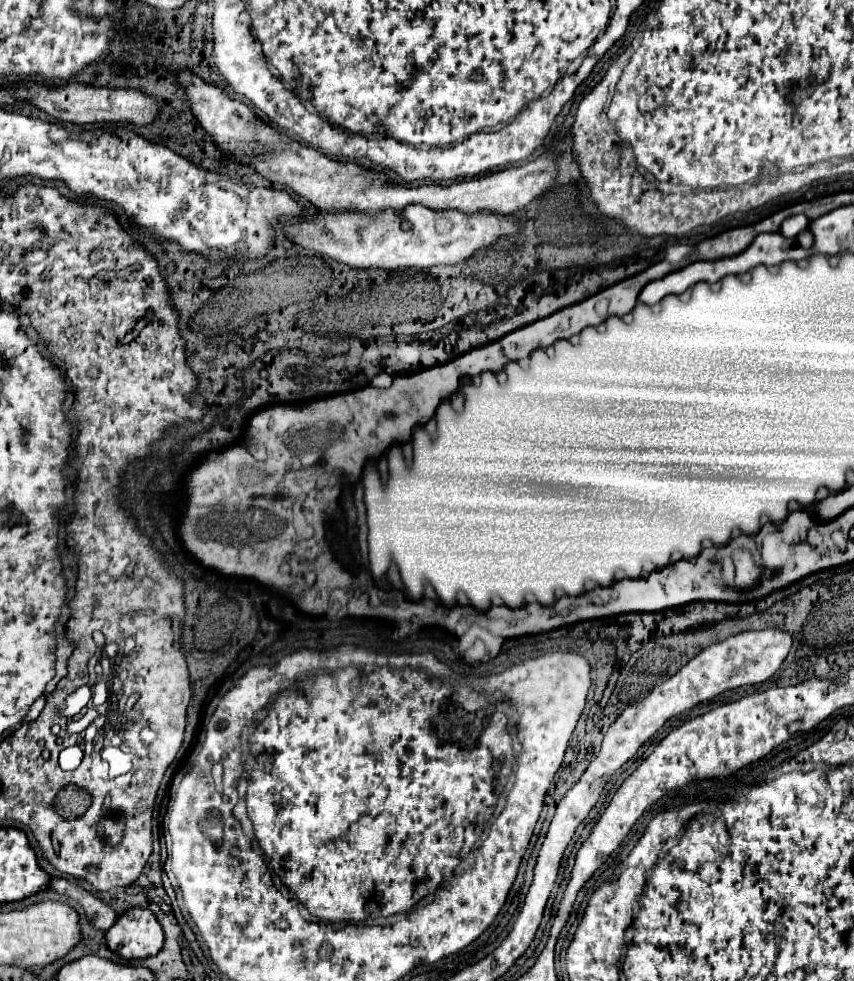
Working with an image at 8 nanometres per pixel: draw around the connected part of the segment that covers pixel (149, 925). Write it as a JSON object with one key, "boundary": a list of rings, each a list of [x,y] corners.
{"boundary":[[[131,907],[105,931],[107,947],[125,959],[145,959],[163,947],[163,929],[157,917],[143,907]]]}

